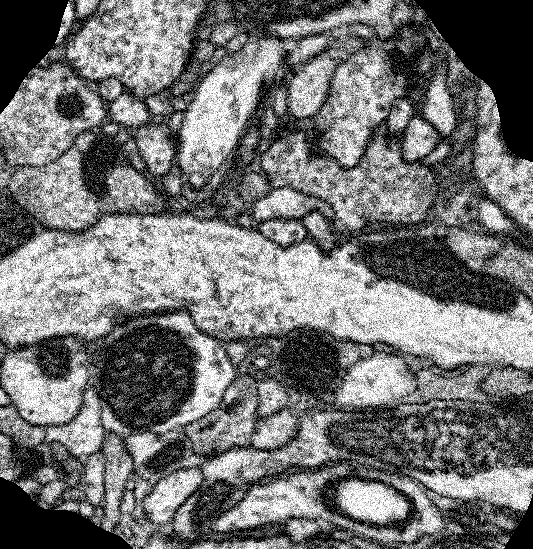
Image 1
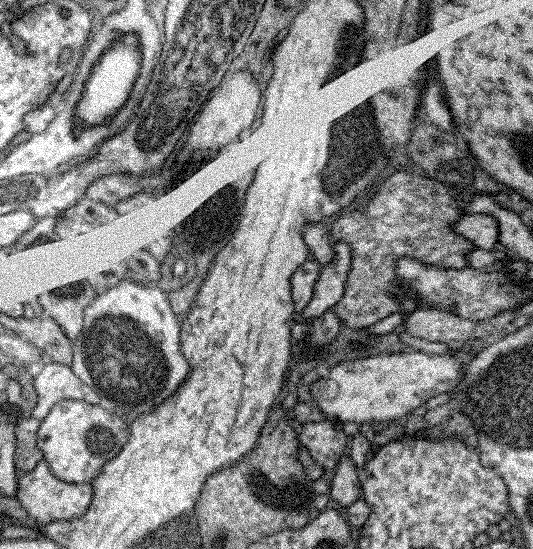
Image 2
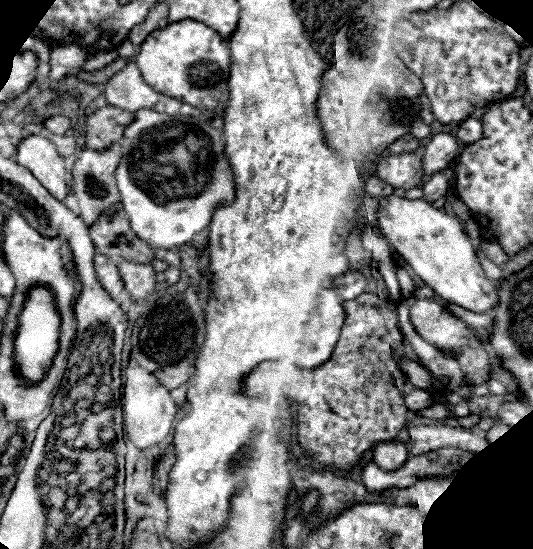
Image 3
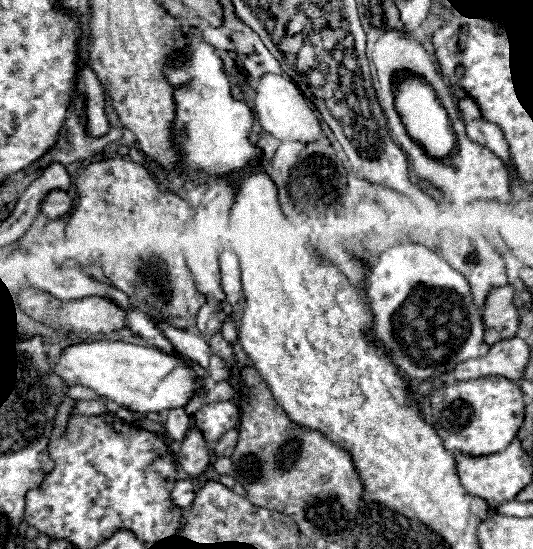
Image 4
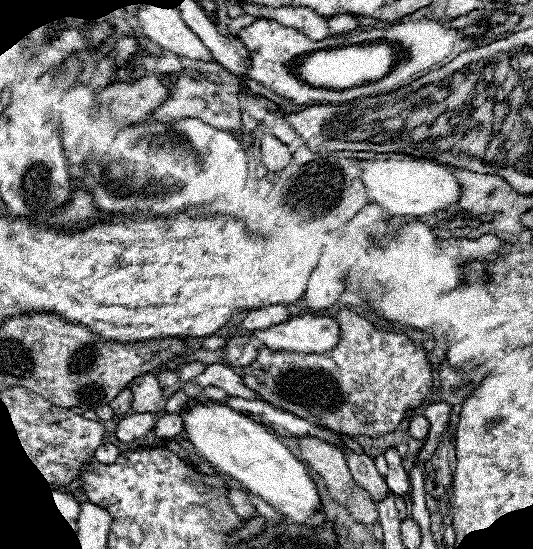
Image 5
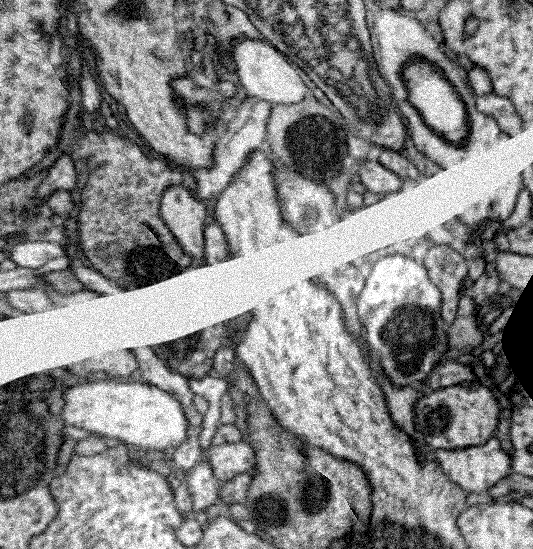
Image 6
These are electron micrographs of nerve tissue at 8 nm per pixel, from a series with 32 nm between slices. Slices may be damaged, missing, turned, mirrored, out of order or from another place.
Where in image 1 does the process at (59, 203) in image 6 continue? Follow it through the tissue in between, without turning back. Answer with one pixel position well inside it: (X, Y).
(419, 138)

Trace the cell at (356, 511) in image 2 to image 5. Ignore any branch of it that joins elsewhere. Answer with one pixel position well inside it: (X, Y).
(105, 453)

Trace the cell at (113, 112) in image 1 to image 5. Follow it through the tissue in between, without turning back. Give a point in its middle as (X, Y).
(133, 427)

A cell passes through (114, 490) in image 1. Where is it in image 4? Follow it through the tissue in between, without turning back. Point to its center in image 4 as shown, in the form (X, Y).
(501, 316)

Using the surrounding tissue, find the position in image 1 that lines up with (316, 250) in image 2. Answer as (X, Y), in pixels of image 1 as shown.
(316, 234)

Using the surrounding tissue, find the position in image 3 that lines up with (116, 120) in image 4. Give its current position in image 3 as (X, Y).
(293, 490)

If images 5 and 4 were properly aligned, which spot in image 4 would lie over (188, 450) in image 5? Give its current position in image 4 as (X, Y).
(147, 418)

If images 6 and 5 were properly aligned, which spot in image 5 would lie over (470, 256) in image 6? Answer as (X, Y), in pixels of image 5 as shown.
(217, 79)

